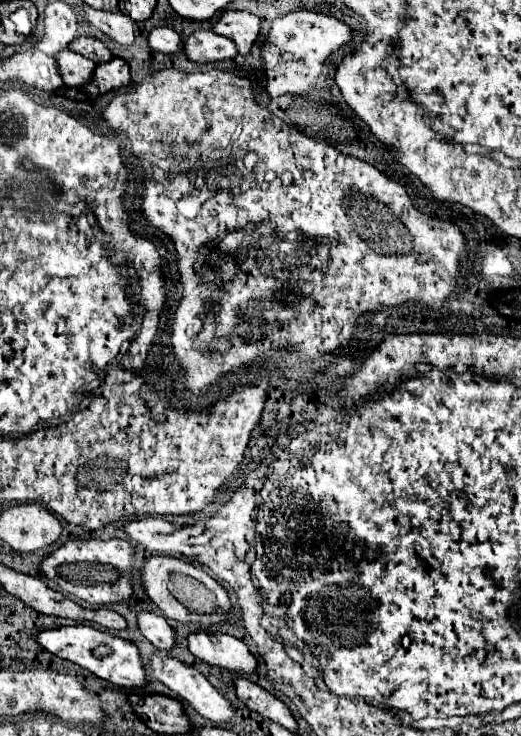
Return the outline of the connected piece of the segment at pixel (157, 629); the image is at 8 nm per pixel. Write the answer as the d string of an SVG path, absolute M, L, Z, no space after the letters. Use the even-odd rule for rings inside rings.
M141 612L137 616L137 624L141 634L159 650L173 650L175 648L175 640L177 634L173 630L173 626L169 626L169 622L153 612Z

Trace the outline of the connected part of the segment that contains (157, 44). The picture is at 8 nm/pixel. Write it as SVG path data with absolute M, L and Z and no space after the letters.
M169 26L153 28L149 34L149 46L163 54L177 54L183 50L183 38Z

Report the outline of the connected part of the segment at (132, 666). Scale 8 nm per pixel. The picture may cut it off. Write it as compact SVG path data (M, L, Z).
M81 624L81 626L65 626L65 628L57 628L57 630L45 630L37 636L37 642L51 654L71 660L71 662L79 664L81 668L91 670L95 676L99 676L115 686L143 688L147 684L147 674L145 674L137 646L119 636L111 636L107 632L95 630L93 626Z

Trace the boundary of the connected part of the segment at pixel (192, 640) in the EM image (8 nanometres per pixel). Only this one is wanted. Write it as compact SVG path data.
M195 632L189 634L187 642L191 654L211 666L219 666L235 674L253 674L257 670L257 658L249 652L249 646L229 634Z

